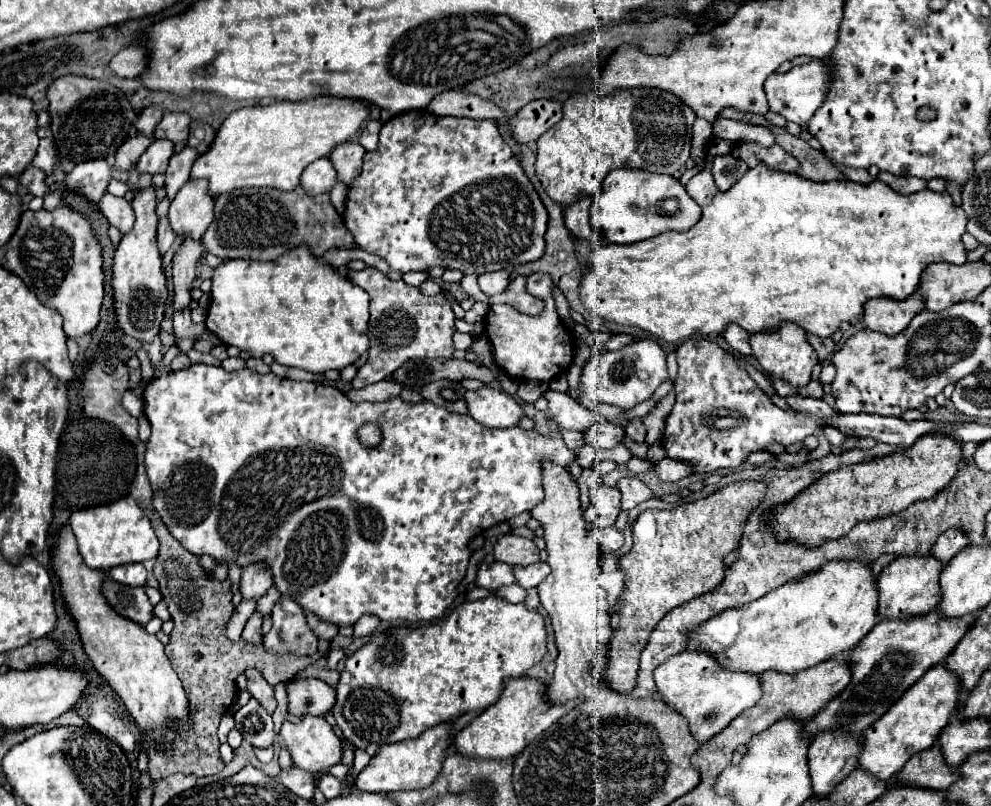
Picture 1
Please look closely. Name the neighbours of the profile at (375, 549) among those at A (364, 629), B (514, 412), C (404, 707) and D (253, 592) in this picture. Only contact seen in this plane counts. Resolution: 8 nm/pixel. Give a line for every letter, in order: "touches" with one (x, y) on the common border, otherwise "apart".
A: touches (367, 614)
B: touches (488, 426)
C: touches (437, 619)
D: touches (266, 565)

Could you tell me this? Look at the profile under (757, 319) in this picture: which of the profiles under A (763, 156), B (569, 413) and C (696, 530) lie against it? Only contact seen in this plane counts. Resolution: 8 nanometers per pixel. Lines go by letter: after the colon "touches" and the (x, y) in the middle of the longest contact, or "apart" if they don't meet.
A: touches (773, 169)
B: apart
C: apart

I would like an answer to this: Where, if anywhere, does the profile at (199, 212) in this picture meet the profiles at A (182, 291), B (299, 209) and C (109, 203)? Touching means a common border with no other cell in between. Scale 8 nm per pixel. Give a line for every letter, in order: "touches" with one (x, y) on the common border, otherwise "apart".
A: touches (192, 239)
B: touches (211, 221)
C: apart

